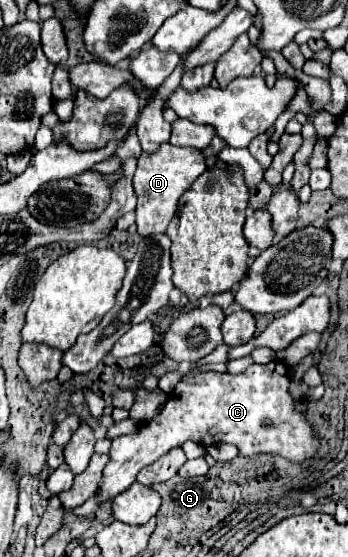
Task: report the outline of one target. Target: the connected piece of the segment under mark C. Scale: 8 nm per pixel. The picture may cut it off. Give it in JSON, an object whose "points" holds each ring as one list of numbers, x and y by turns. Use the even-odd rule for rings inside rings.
{"points":[[275,360,263,366,251,364,237,376,211,370,183,376,155,418,143,422,135,434,119,436,113,440,109,450,109,464,105,466,97,488,97,502,103,504,127,490,143,466,155,462,167,454,167,450,181,446,187,440,199,442,203,446,229,442,239,448,241,456,271,452,291,462,309,460,317,452,319,440,313,436,313,428,309,426,305,414,293,408,295,400,289,396,287,388,287,366],[265,418,273,422,271,428,263,426]]}

